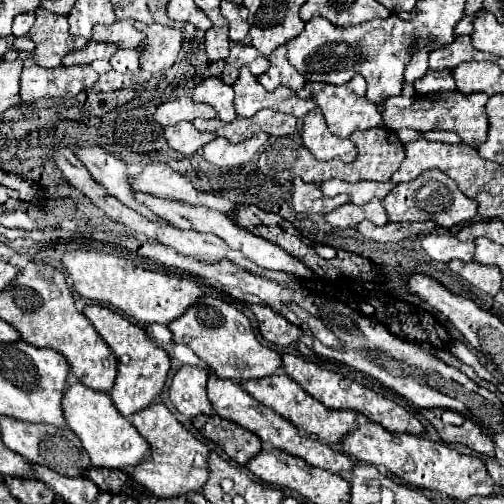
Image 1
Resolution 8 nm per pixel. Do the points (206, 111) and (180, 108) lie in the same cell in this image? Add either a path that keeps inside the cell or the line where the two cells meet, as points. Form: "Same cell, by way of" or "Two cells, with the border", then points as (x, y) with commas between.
Same cell, by way of (193, 110)

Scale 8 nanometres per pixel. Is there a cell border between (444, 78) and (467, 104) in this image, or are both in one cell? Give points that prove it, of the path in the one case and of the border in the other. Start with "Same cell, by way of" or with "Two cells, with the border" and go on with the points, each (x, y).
Two cells, with the border (418, 94), (426, 95), (431, 93), (447, 91), (451, 92), (457, 90)

